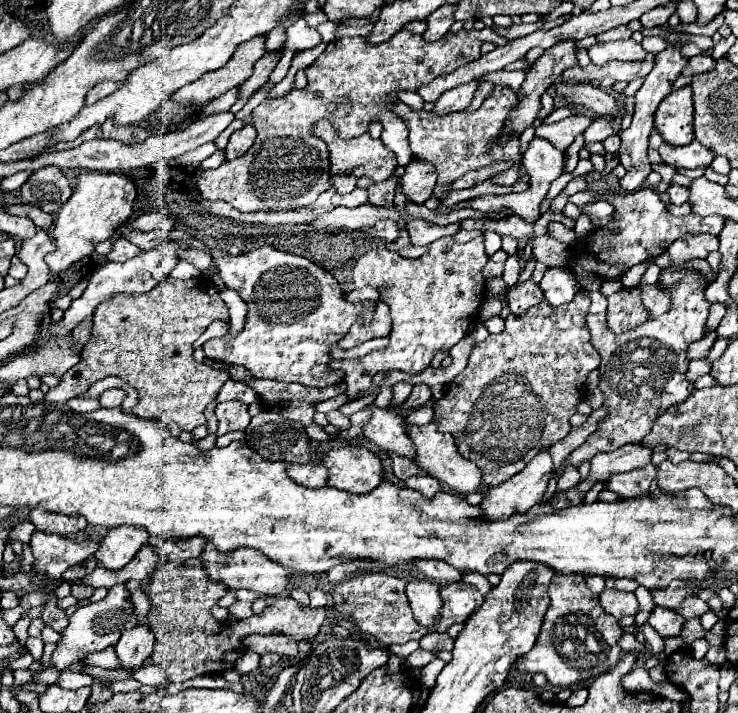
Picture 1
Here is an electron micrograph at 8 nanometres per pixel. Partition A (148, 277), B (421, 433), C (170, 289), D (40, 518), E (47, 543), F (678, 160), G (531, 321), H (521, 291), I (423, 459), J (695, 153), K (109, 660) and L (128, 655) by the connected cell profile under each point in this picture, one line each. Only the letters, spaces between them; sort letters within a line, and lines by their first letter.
A
B I
C
D
E
F J
G
H
K
L

